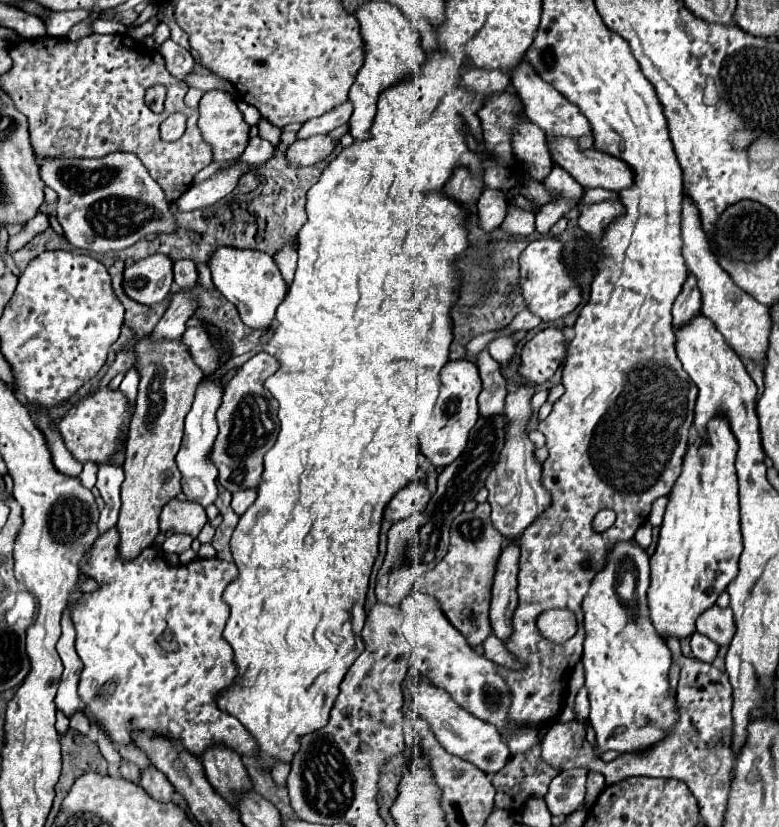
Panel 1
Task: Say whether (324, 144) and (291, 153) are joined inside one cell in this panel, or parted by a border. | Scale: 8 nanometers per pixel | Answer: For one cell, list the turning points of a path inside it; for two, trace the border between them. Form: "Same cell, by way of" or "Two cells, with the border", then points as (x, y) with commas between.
Same cell, by way of (309, 156)

